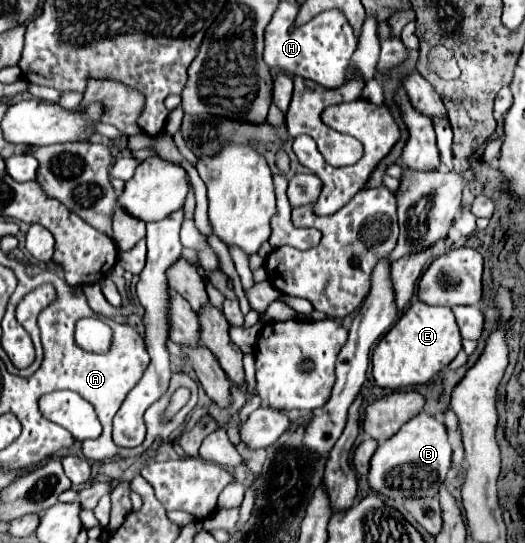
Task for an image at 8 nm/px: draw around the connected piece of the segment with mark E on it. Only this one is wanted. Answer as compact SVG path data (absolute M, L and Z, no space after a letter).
M414 302L404 310L402 318L390 328L390 332L376 344L372 352L372 376L382 388L402 388L428 382L440 368L448 366L462 350L462 336L456 328L456 318L450 308L428 306Z

